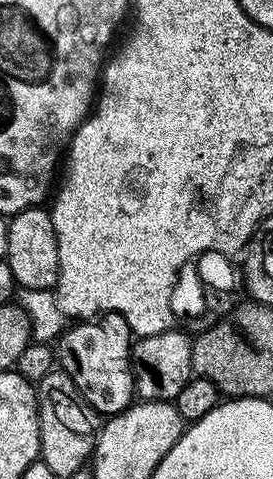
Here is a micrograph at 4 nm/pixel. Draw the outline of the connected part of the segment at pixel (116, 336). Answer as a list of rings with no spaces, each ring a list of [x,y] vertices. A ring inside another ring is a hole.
[[[110,311],[92,321],[77,321],[66,326],[55,340],[55,359],[98,416],[118,415],[134,402],[131,332],[119,313]]]

